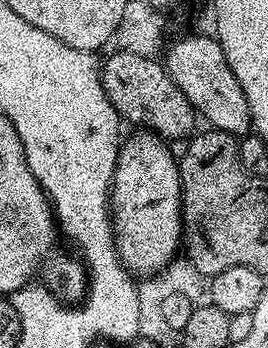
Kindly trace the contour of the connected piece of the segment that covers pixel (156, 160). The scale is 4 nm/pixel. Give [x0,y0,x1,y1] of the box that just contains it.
[111,130,183,277]

